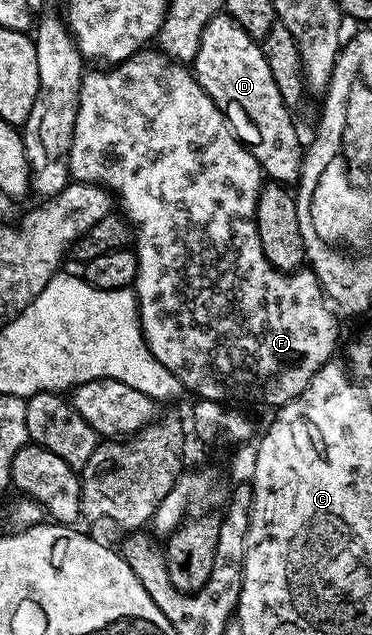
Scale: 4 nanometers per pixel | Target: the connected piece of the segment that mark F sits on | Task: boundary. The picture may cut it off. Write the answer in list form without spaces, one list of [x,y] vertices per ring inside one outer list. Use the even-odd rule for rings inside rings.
[[[143,51],[129,57],[127,61],[119,61],[113,67],[98,67],[95,73],[83,72],[78,114],[74,138],[70,148],[70,175],[75,181],[87,181],[93,185],[102,185],[116,195],[116,201],[122,205],[142,205],[142,213],[129,216],[132,226],[132,237],[136,242],[138,254],[138,274],[132,286],[132,292],[138,298],[138,322],[142,324],[142,334],[146,346],[152,351],[154,358],[168,367],[172,375],[176,375],[179,386],[183,390],[191,389],[195,398],[204,401],[221,401],[223,403],[242,403],[238,401],[259,401],[262,405],[281,407],[304,391],[323,365],[331,360],[334,343],[338,339],[338,321],[335,310],[328,304],[319,283],[318,277],[309,268],[302,267],[297,272],[282,273],[274,269],[272,263],[264,257],[261,250],[260,236],[254,222],[254,207],[258,193],[264,184],[264,174],[258,161],[245,145],[238,140],[233,129],[226,122],[226,117],[216,107],[214,100],[200,87],[193,72],[185,64],[166,56],[161,51]],[[224,219],[234,219],[232,226],[224,225]]]

